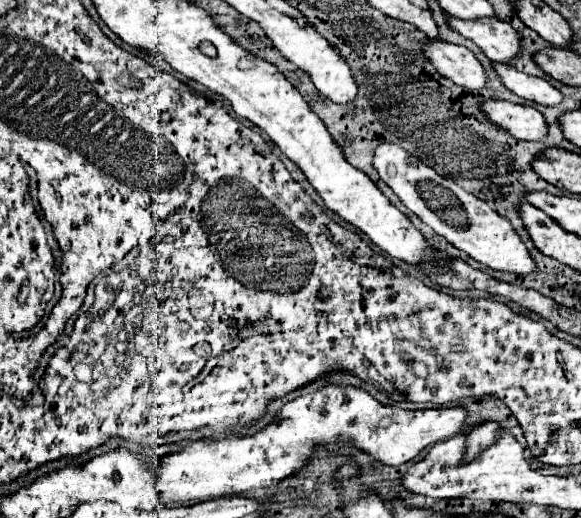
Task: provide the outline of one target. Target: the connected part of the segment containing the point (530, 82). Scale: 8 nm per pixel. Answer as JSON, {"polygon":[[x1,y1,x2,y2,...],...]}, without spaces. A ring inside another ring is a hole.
{"polygon":[[494,63,494,69,500,75,502,83,512,93,516,93,522,99,528,99,528,101,534,101,534,103,540,103,540,105,548,105,548,107,560,105,562,99,564,99,562,91,558,91,556,87,552,87,546,79,520,73,512,65]]}

